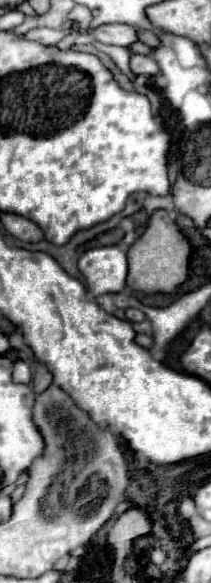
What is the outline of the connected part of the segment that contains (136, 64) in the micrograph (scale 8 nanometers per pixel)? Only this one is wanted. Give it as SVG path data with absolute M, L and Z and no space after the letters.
M133 54L131 58L131 70L133 74L145 74L145 76L157 76L159 74L159 64L155 64L155 60L151 60L151 56L143 56L143 54Z

